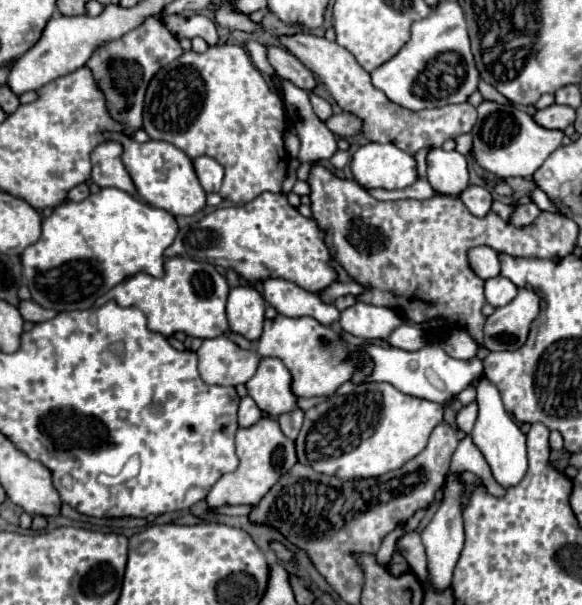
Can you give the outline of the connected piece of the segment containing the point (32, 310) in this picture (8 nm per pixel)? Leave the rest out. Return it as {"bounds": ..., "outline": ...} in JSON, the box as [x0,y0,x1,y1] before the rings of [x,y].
{"bounds":[19,300,58,322],"outline":[[[21,300],[19,302],[19,312],[25,320],[31,320],[31,322],[45,322],[45,320],[51,320],[58,312],[55,310],[47,310],[47,308],[41,308],[39,304],[35,304],[33,300]]]}

